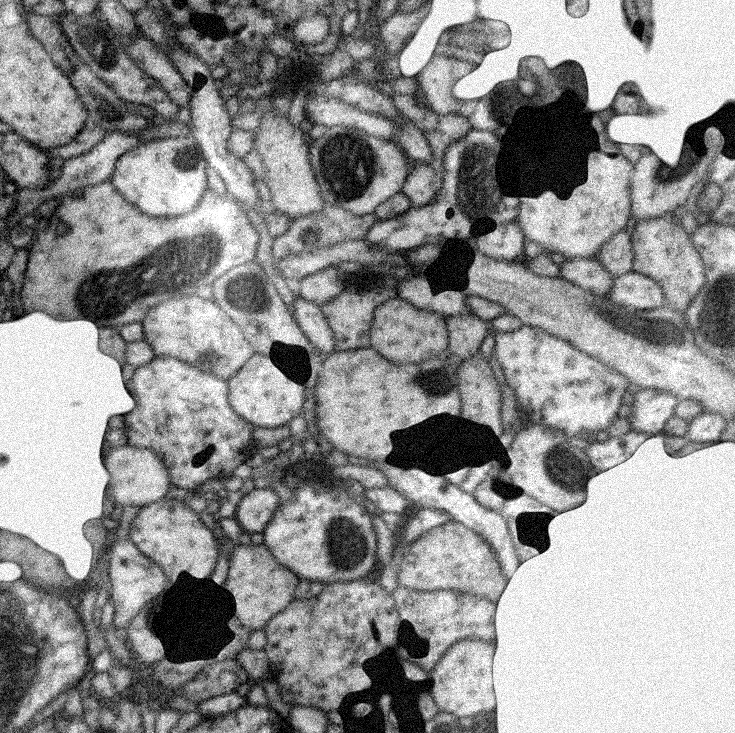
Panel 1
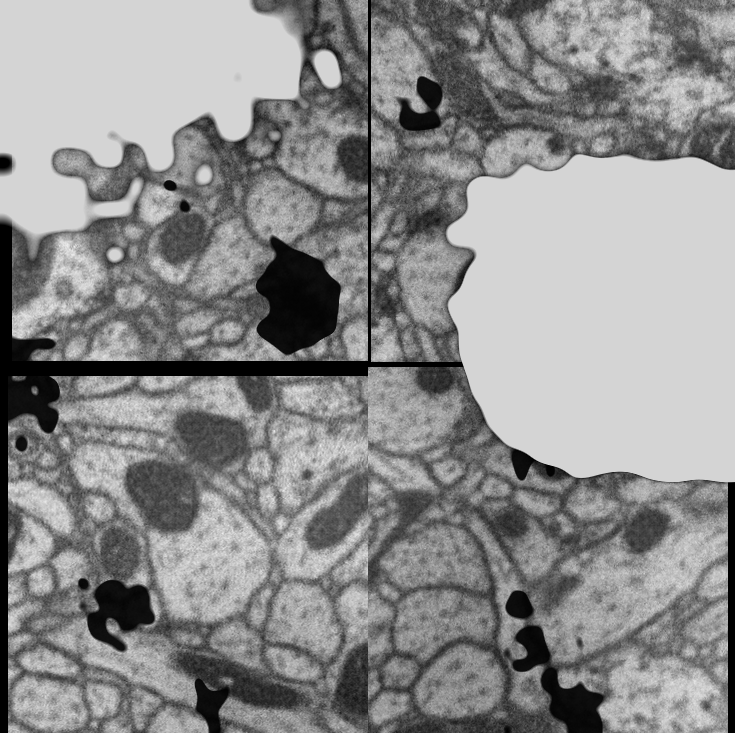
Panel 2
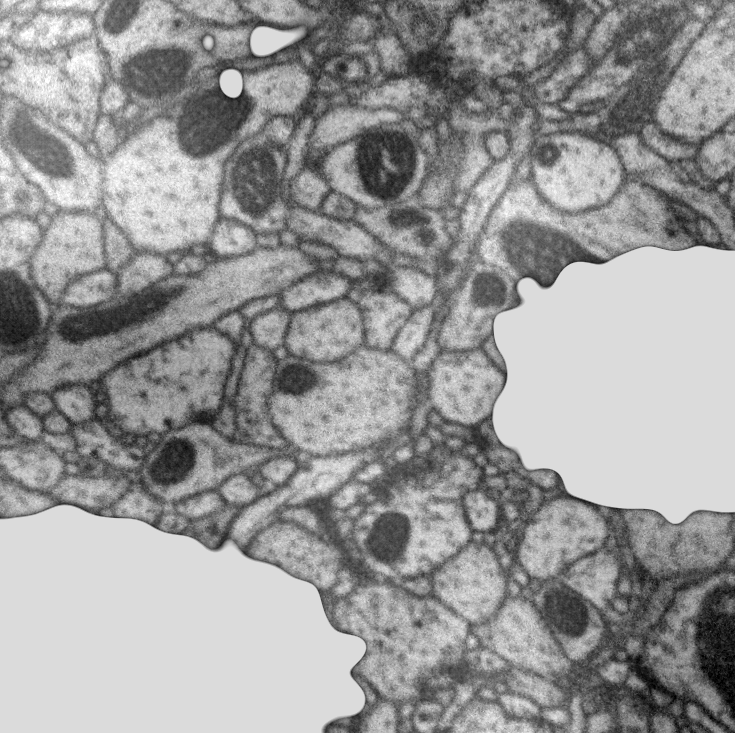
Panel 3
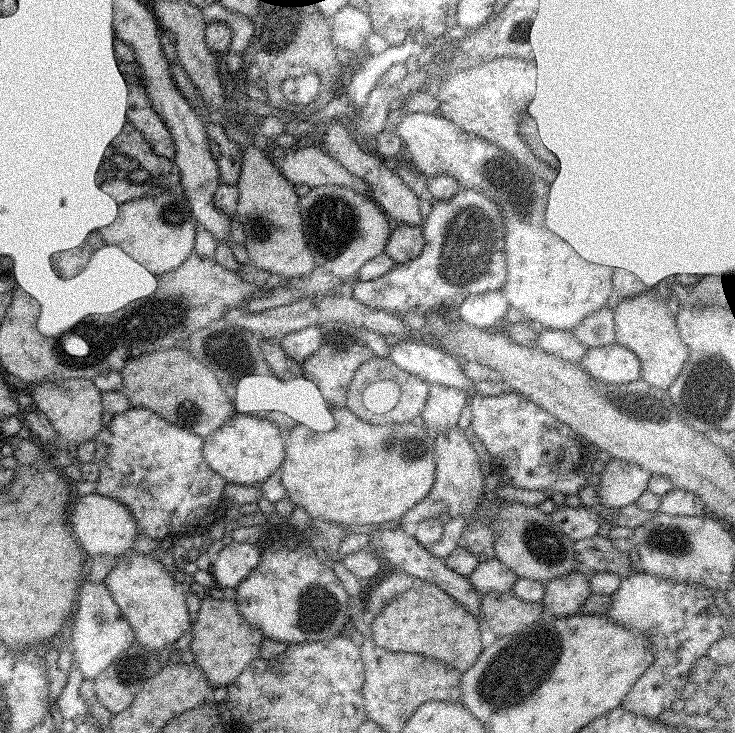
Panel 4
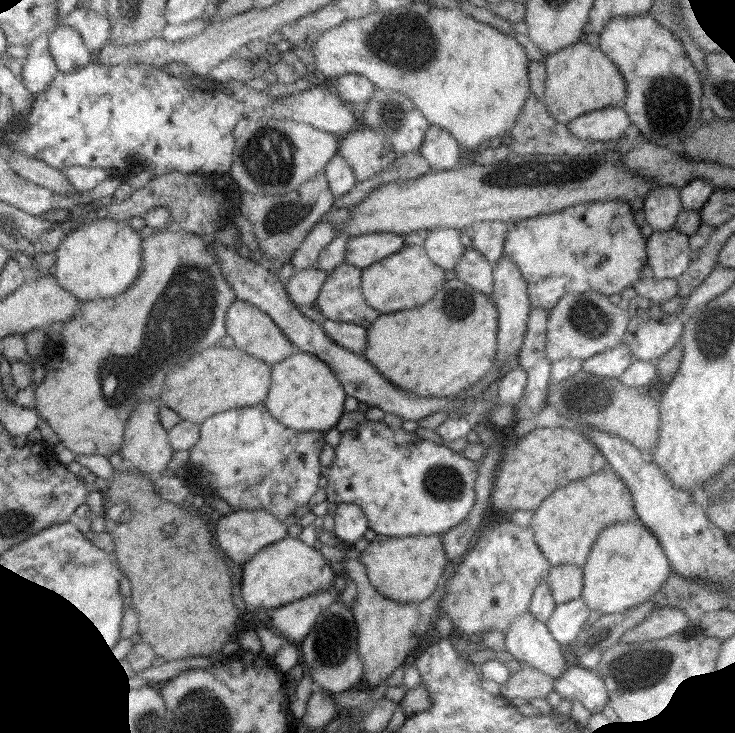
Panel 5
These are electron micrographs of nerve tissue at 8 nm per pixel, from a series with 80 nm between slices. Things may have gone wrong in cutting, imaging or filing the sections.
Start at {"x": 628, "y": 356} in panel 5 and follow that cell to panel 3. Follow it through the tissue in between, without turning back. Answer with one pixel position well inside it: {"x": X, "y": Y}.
{"x": 206, "y": 503}

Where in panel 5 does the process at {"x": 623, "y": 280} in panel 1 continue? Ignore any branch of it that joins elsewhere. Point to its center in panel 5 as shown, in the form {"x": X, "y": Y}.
{"x": 606, "y": 124}

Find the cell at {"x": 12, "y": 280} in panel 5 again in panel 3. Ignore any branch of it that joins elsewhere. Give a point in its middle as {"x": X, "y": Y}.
{"x": 665, "y": 146}

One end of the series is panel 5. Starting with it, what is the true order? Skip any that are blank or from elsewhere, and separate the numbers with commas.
5, 2, 3, 1, 4

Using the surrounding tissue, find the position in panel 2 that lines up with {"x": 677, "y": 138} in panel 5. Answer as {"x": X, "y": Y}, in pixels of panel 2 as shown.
{"x": 358, "y": 710}

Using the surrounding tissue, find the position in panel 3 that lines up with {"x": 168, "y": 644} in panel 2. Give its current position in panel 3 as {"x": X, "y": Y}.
{"x": 206, "y": 269}

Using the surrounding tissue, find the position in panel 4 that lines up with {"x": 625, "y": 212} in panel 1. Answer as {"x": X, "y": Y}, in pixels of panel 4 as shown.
{"x": 609, "y": 281}

